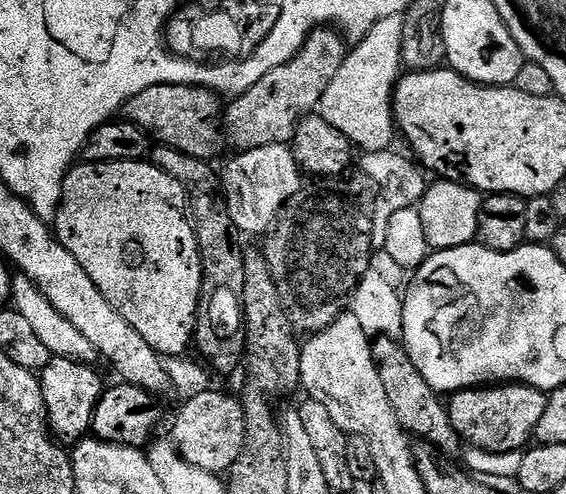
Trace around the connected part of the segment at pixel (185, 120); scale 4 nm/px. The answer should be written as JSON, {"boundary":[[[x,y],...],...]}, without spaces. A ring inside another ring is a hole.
{"boundary":[[[160,84],[159,86],[147,86],[135,98],[126,102],[123,109],[123,118],[129,124],[139,126],[148,134],[150,141],[166,148],[174,148],[183,154],[191,154],[191,158],[199,158],[210,162],[216,161],[216,156],[220,154],[221,147],[226,147],[227,141],[223,131],[223,100],[216,92],[210,88],[200,88],[194,84]]]}

